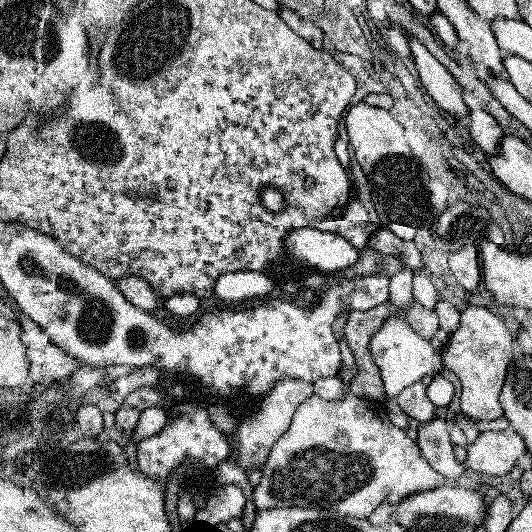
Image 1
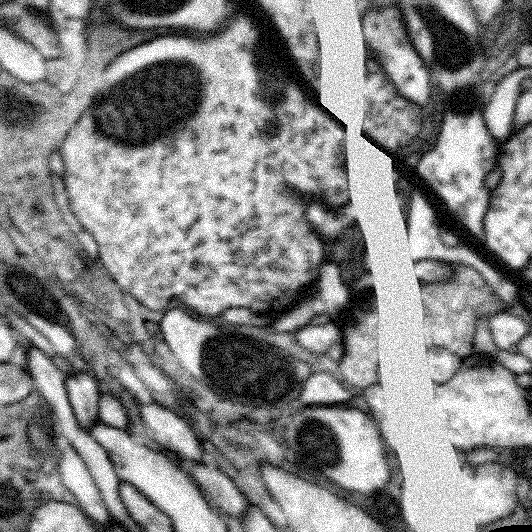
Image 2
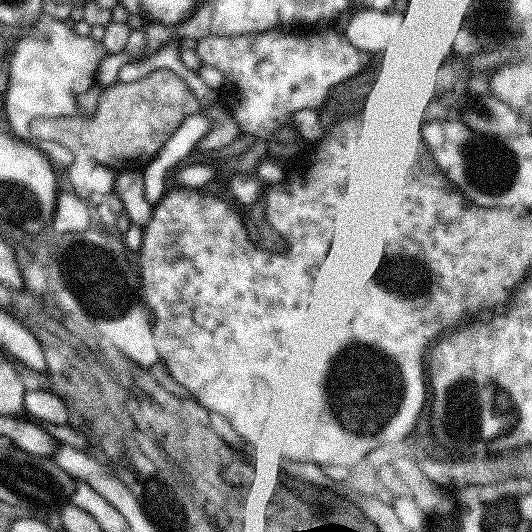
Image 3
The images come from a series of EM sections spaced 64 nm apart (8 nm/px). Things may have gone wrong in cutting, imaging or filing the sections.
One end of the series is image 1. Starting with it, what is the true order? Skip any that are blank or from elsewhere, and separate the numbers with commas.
1, 2, 3

